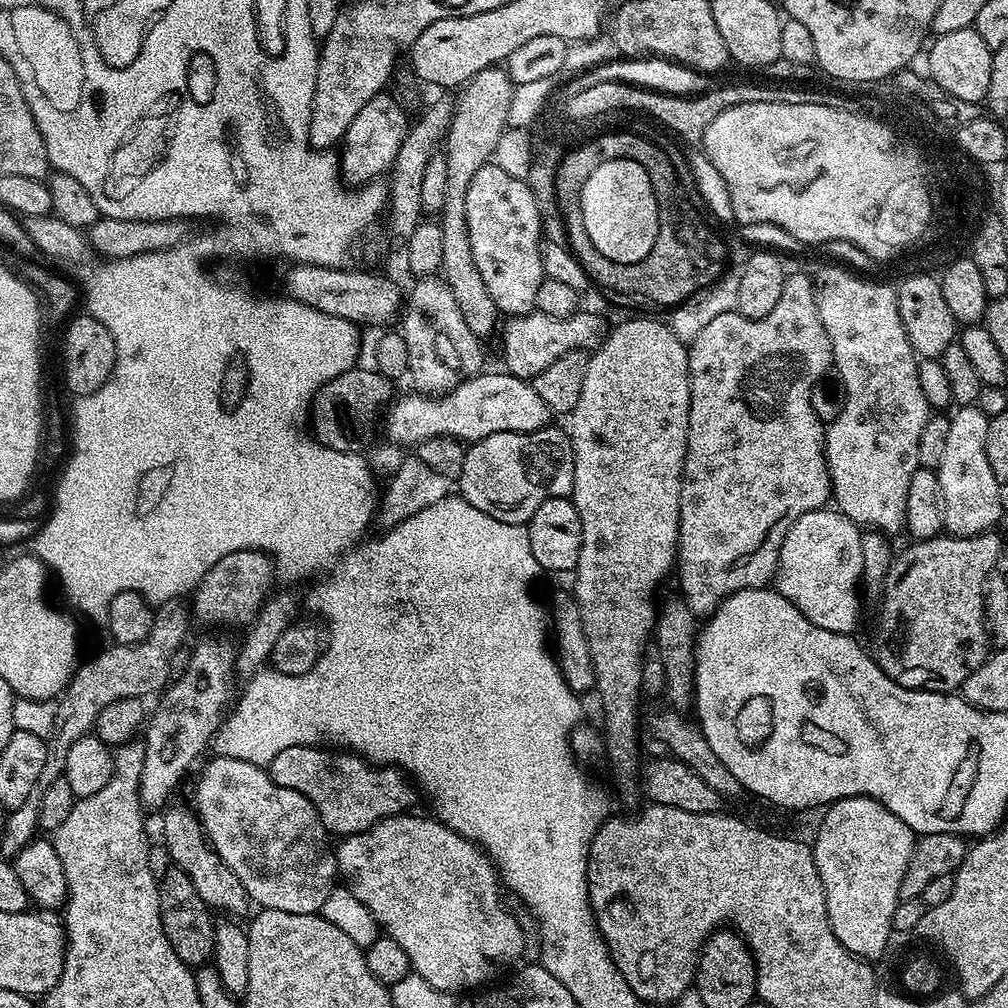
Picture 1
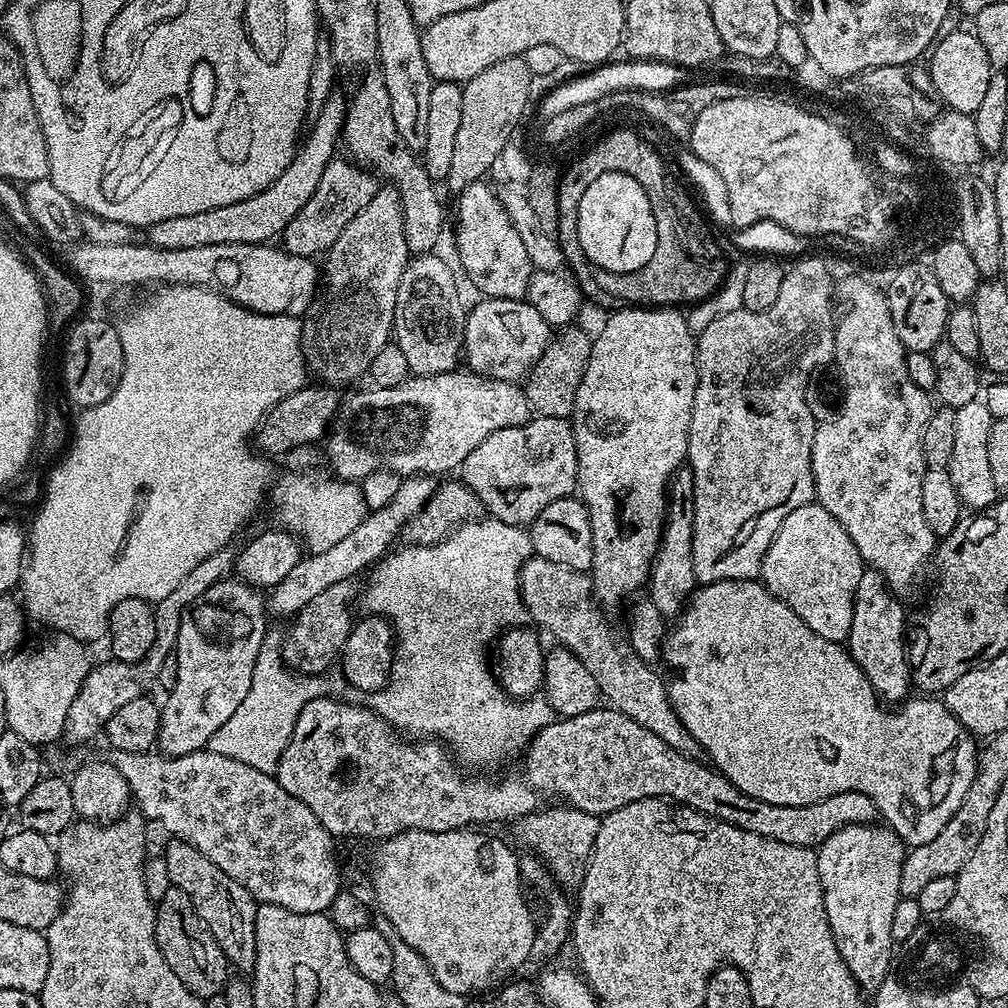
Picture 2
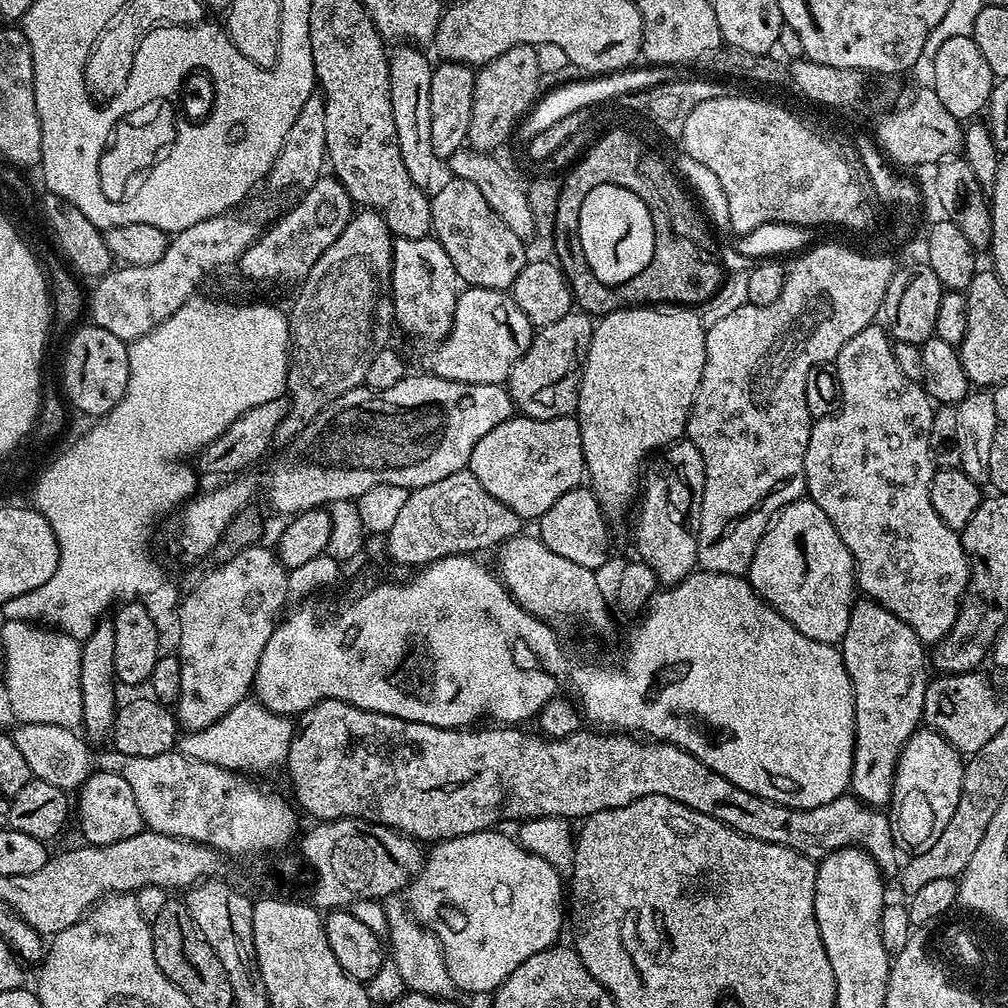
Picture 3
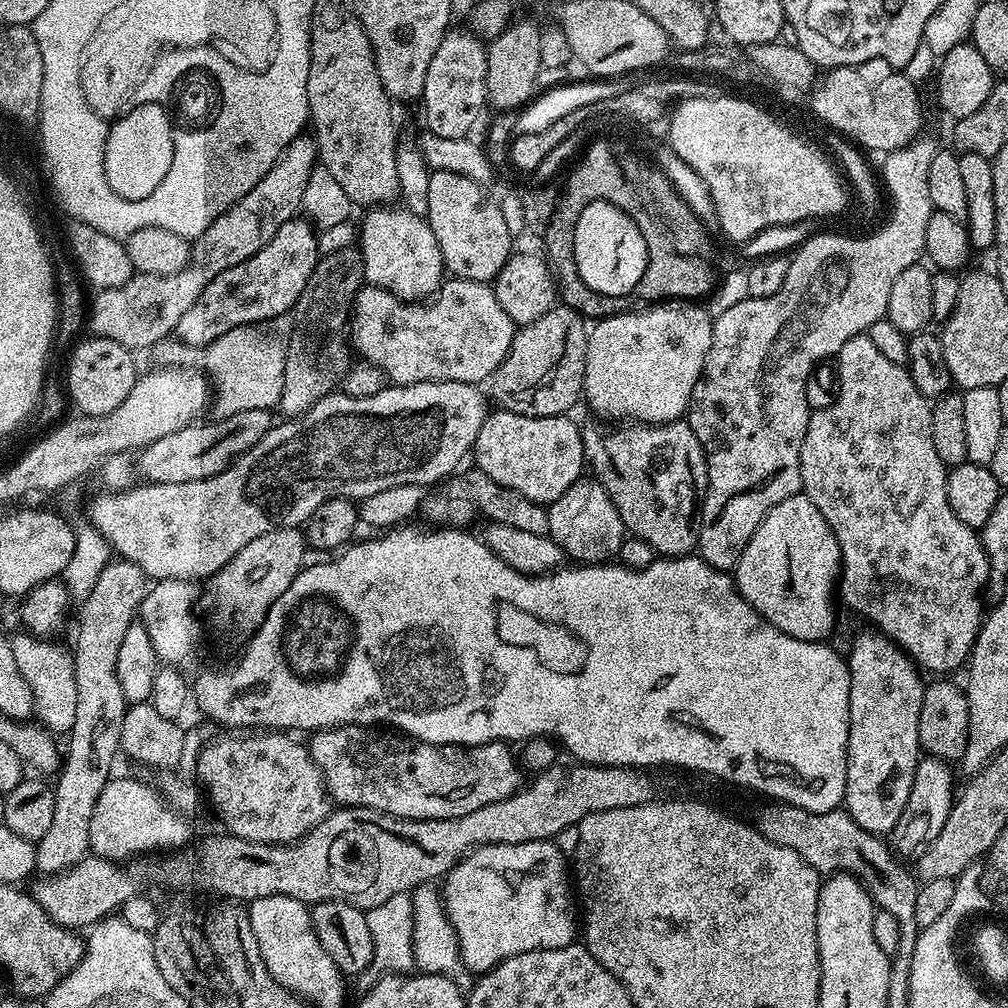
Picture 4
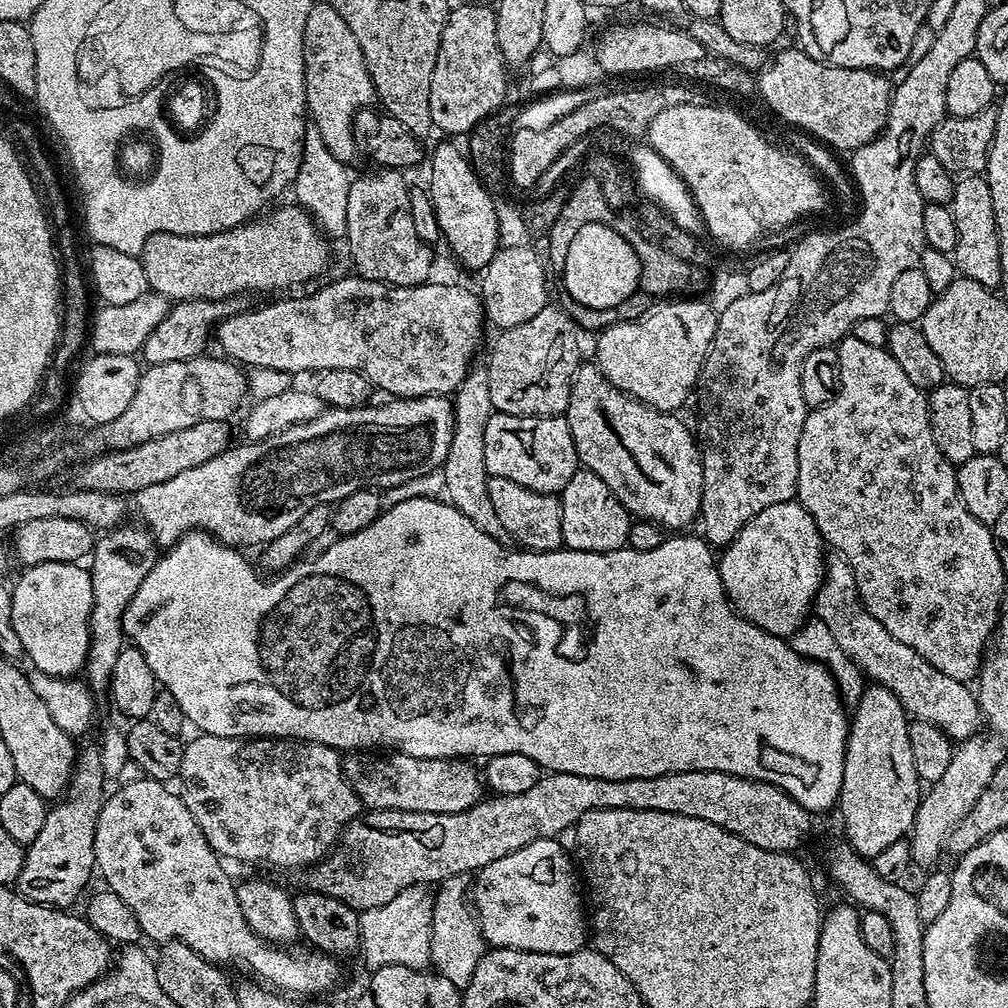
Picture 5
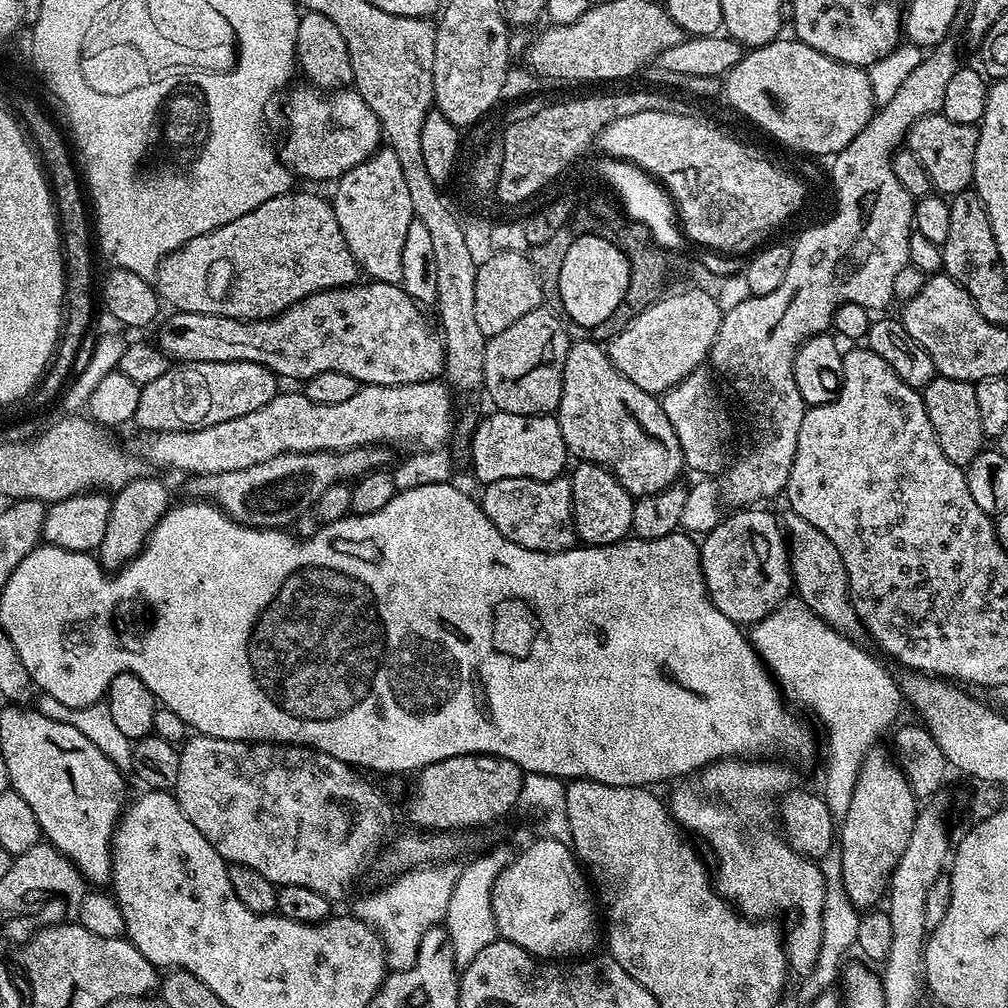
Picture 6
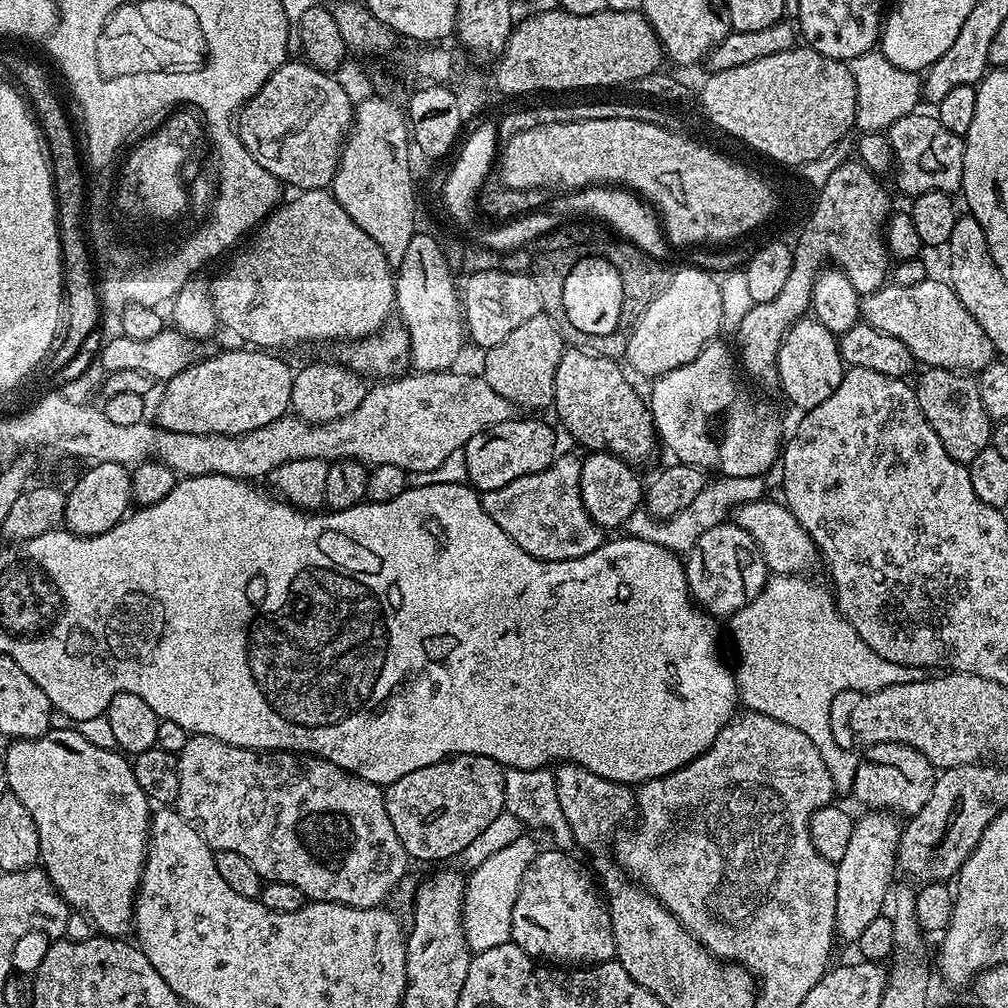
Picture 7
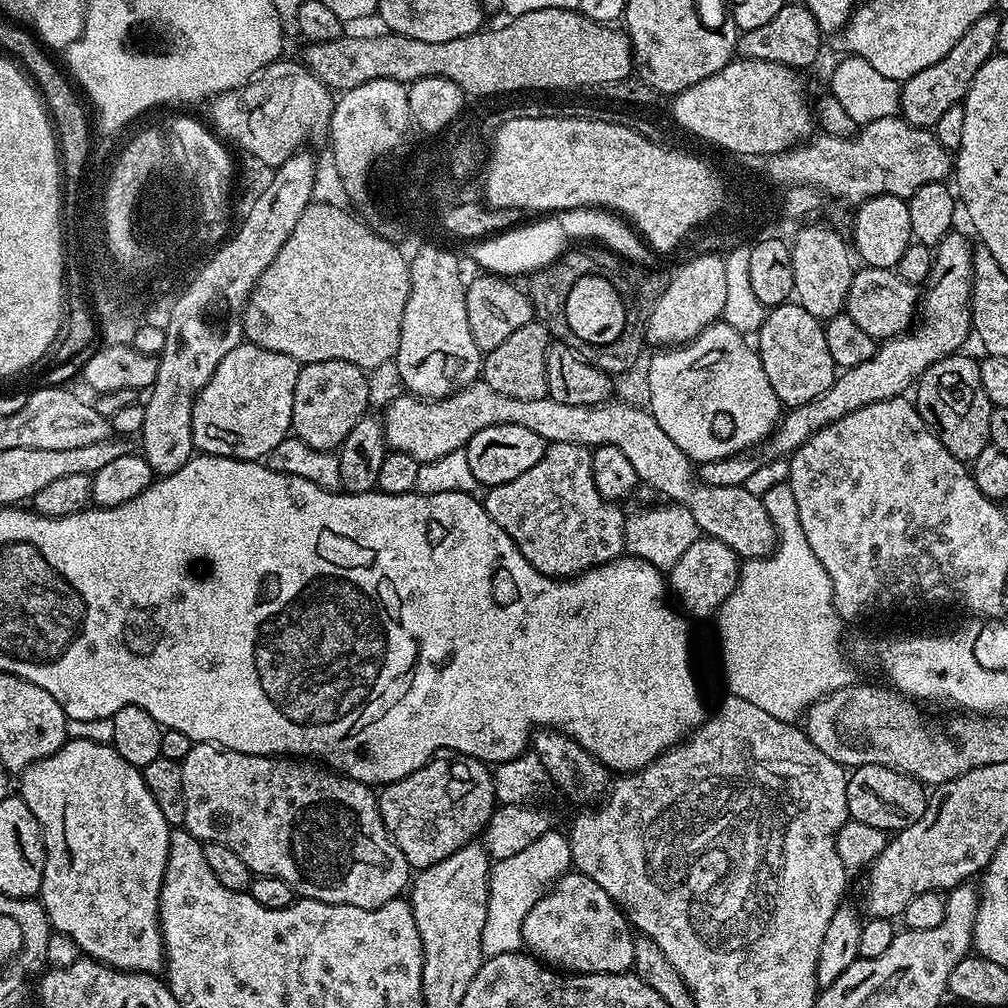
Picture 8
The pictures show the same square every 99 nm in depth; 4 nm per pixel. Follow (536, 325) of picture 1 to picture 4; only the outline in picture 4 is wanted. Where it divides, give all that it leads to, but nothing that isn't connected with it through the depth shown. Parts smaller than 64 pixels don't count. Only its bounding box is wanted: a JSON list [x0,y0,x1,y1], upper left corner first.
[350,279,518,385]

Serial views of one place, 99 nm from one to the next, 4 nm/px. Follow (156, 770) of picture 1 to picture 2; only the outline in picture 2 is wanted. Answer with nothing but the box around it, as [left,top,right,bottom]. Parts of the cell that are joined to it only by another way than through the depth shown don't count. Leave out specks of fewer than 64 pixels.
[156,578,266,758]

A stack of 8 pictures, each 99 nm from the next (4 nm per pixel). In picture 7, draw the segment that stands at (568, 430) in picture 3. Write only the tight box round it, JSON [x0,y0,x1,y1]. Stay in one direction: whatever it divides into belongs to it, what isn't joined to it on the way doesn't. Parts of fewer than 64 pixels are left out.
[462,418,558,494]

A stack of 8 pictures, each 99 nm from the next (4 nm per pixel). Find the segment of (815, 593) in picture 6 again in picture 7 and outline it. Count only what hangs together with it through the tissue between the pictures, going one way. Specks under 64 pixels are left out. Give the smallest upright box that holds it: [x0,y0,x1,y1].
[734,498,818,576]

